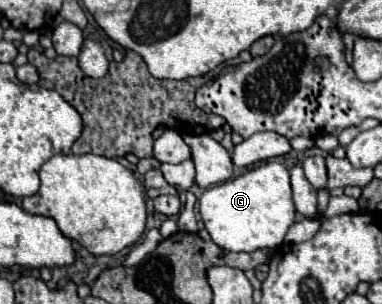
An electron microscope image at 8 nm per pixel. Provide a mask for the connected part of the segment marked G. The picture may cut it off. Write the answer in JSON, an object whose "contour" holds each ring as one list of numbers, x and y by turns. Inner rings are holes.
{"contour":[[276,159,261,162,232,181,206,189,198,205,210,239,220,249,232,253,252,253,258,249,278,247,296,219,290,175,288,169]]}

